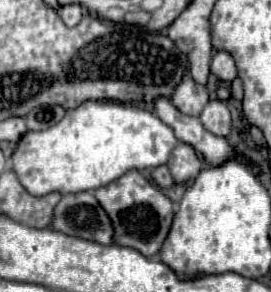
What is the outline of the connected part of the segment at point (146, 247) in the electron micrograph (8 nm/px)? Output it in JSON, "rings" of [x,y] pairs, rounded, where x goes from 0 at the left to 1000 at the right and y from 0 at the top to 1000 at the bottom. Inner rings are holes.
{"rings":[[[476,586],[446,599],[432,620],[351,647],[343,668],[417,757],[424,839],[491,846],[542,880],[572,880],[594,860],[594,839],[638,764],[638,695],[513,586]]]}

